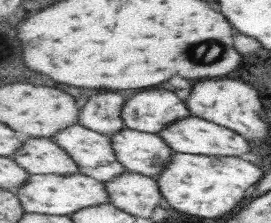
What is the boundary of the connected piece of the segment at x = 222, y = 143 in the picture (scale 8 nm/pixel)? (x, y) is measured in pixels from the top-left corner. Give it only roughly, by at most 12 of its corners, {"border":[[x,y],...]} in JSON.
{"border":[[192,114],[158,134],[174,152],[239,156],[252,147],[233,129]]}

